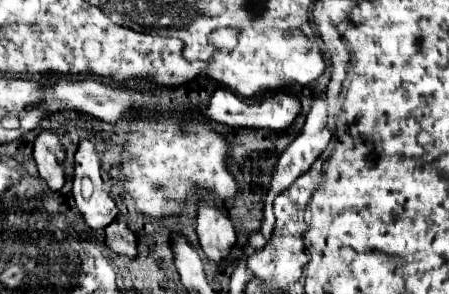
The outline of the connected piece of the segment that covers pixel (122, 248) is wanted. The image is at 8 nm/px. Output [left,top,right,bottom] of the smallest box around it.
[105,220,137,258]

